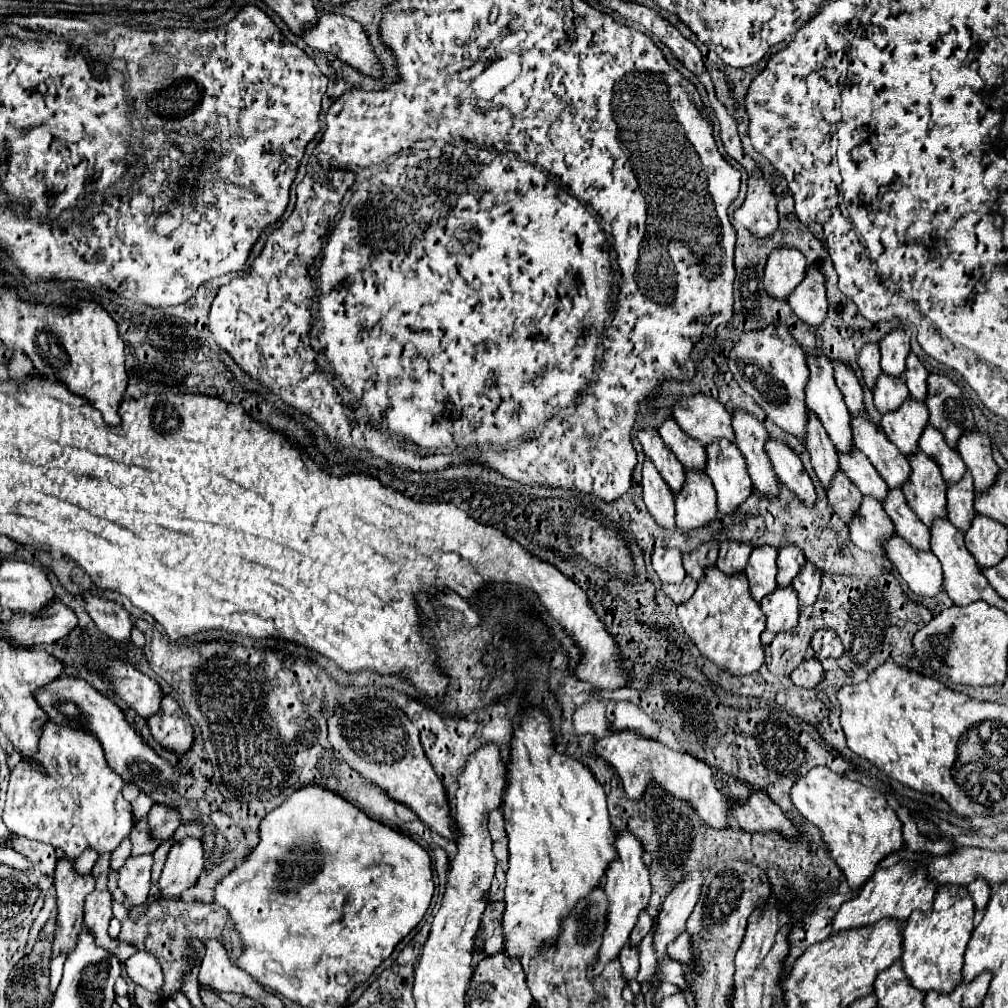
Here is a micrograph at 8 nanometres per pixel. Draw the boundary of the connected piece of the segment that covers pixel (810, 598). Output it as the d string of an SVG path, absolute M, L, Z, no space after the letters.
M805 563L801 567L801 573L797 573L797 579L793 579L793 587L799 595L799 601L805 605L813 605L817 601L819 589L821 589L821 573L813 569L813 563Z

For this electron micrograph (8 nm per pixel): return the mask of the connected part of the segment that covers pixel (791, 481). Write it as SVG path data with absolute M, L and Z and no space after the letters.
M771 439L765 443L765 453L769 453L769 461L773 465L773 471L777 473L779 481L787 485L805 505L813 505L815 501L815 489L813 481L803 469L801 459L781 441Z

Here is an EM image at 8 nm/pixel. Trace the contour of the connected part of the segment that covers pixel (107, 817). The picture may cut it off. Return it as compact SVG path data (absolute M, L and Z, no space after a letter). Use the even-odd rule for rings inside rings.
M47 721L31 761L41 765L43 771L33 769L27 759L21 759L11 771L3 811L7 829L15 835L61 847L69 859L75 859L87 847L97 849L97 853L115 851L133 827L131 805L121 795L127 781L113 773L97 737L85 729Z

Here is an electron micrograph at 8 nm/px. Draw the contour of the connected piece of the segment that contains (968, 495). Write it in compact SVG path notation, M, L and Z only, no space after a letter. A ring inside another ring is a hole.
M969 471L961 477L961 481L947 483L947 519L959 531L967 531L971 519L975 517L973 497L975 497L975 487Z

